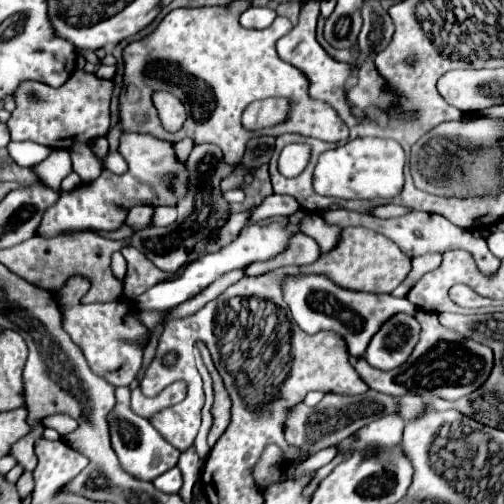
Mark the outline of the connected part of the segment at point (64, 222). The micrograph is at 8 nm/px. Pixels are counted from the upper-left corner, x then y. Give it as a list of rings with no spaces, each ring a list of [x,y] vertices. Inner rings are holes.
[[[125,132],[121,136],[119,152],[129,164],[125,174],[116,175],[103,169],[101,175],[93,182],[82,184],[73,191],[63,191],[61,198],[49,206],[47,214],[39,228],[37,236],[55,238],[57,234],[73,234],[73,232],[113,232],[117,230],[133,206],[177,206],[177,202],[189,192],[189,174],[185,162],[181,162],[175,154],[171,142],[155,138],[153,134]]]

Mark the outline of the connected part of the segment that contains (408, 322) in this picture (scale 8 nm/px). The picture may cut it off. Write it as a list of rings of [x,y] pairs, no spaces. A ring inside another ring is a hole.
[[[395,314],[395,318],[389,318],[379,334],[371,340],[365,360],[377,368],[377,370],[393,370],[399,368],[407,358],[411,356],[413,348],[419,342],[421,326],[419,322],[409,314]]]

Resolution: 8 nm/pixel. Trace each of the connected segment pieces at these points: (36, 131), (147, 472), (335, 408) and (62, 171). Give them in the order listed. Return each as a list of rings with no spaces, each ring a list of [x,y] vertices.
[[[75,70],[73,76],[59,88],[51,88],[39,82],[25,82],[15,92],[17,108],[13,110],[7,126],[11,140],[31,140],[49,148],[61,148],[63,140],[91,142],[109,132],[109,104],[113,94],[113,80],[95,76],[93,72]]]
[[[121,386],[117,388],[117,406],[115,410],[109,414],[109,422],[111,422],[111,444],[113,450],[117,452],[117,458],[121,462],[121,468],[131,474],[137,480],[145,480],[145,482],[153,482],[157,476],[161,476],[163,472],[167,472],[169,468],[173,468],[179,460],[179,450],[175,446],[171,446],[153,426],[149,420],[133,414],[129,410],[129,396],[131,396],[131,388],[129,386]]]
[[[367,390],[357,396],[327,394],[327,398],[323,398],[323,402],[315,408],[309,408],[301,402],[299,406],[291,410],[287,426],[285,426],[285,440],[289,446],[299,448],[305,454],[305,458],[309,458],[317,454],[319,450],[339,444],[341,440],[353,436],[359,428],[367,426],[375,418],[383,418],[395,412],[395,414],[401,414],[403,420],[411,420],[413,416],[421,412],[421,406],[423,406],[421,396],[387,396],[387,394],[373,392],[373,390]]]
[[[51,150],[51,154],[41,164],[37,164],[33,170],[37,176],[43,178],[45,184],[51,184],[51,188],[59,190],[61,180],[73,172],[69,152],[67,150]]]

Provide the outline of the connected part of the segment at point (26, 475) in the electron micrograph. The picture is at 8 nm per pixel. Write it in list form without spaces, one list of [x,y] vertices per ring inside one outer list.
[[[23,472],[23,476],[17,482],[17,490],[19,490],[21,498],[25,498],[27,494],[33,492],[33,474],[31,472]]]

